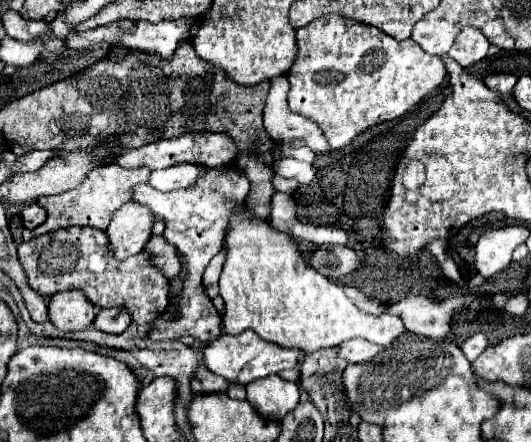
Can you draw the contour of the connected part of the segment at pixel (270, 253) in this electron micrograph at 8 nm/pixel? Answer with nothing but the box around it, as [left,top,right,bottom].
[220,202,406,352]

